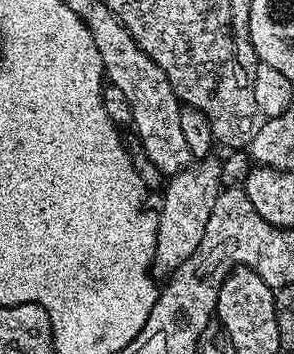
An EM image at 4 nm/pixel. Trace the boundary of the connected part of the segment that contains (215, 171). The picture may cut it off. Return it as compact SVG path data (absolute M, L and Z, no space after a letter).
M213 157L190 163L164 184L165 200L157 211L157 240L151 268L154 276L172 275L175 269L179 269L179 265L183 265L183 261L187 261L187 257L191 257L191 253L195 253L195 248L199 246L199 241L203 241L203 233L207 230L207 220L215 206L215 197L219 197L222 189L221 167Z

